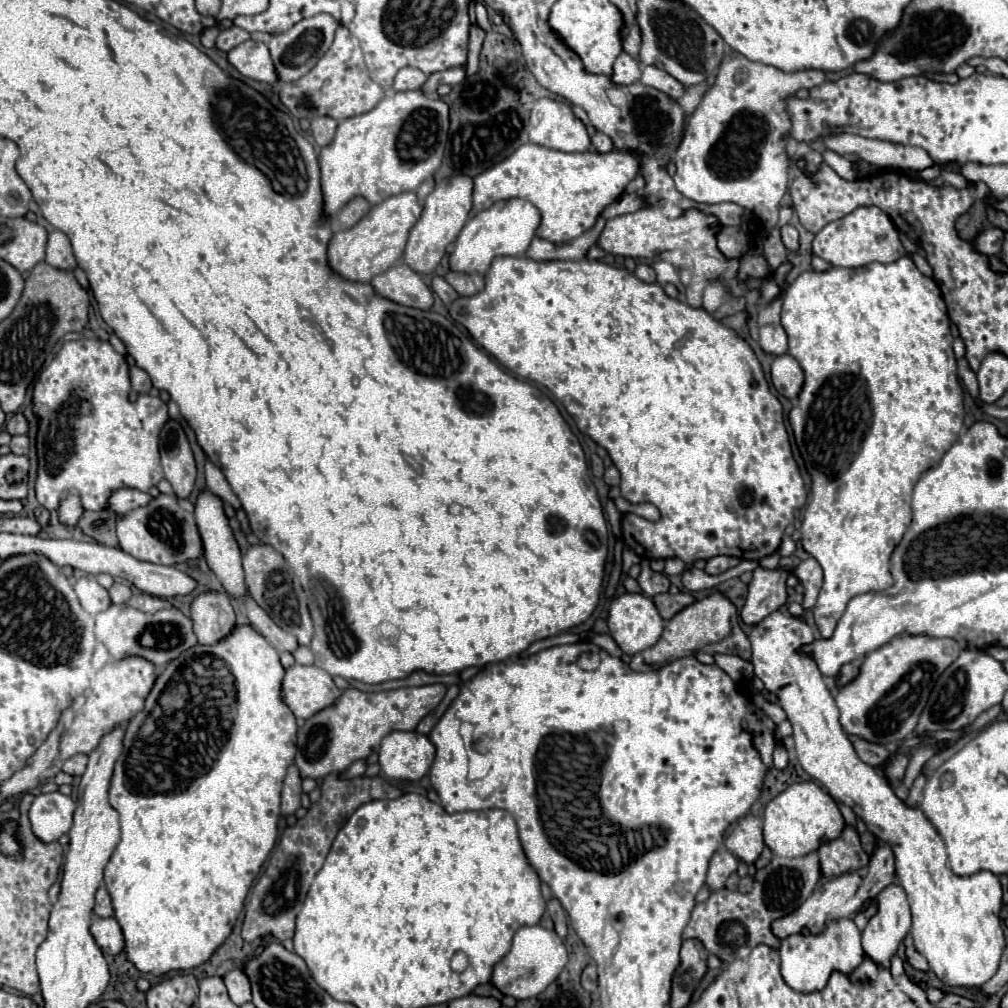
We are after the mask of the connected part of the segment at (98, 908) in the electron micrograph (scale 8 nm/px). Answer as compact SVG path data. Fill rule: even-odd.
M99 886L97 894L95 894L95 908L93 908L93 912L95 912L97 916L101 916L101 918L109 918L109 916L113 916L111 898L109 898L109 894L107 894L107 890L105 890L103 886Z

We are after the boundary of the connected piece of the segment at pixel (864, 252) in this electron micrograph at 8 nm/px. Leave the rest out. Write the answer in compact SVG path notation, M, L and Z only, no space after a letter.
M877 206L857 208L845 218L829 222L821 232L815 234L811 252L827 260L831 266L843 266L843 268L861 268L871 262L895 262L901 256L908 255L899 240L893 222Z

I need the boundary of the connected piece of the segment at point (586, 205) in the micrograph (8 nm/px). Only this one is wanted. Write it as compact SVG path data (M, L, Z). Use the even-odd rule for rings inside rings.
M523 144L509 158L475 176L471 216L499 200L523 198L539 208L543 220L537 236L555 244L569 242L593 228L599 214L613 204L627 184L639 174L641 158L637 152L559 152L539 144Z

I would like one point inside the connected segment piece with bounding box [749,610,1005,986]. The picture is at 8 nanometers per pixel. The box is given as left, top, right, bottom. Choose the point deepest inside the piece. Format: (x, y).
(956, 926)

